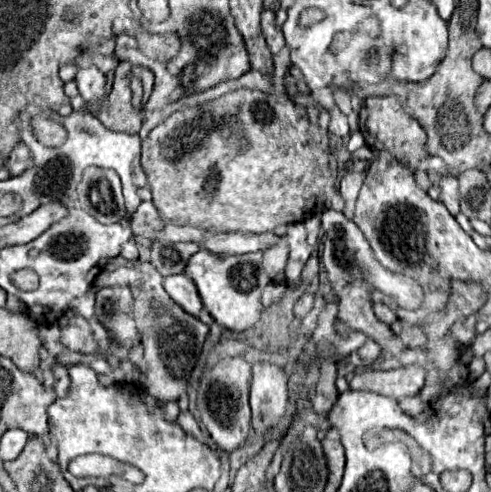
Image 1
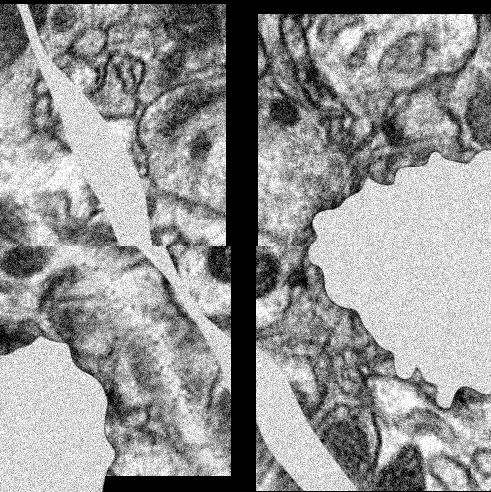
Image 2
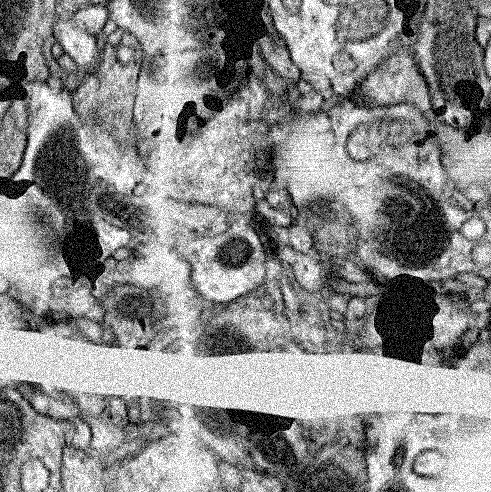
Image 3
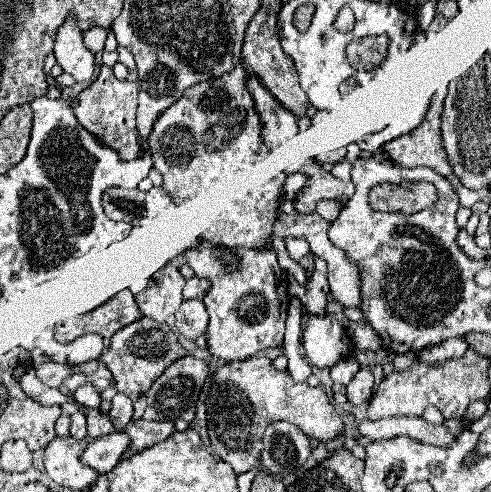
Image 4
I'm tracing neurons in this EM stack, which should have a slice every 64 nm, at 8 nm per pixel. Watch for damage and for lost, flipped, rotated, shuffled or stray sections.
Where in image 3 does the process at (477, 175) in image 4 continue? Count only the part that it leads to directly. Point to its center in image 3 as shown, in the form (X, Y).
(447, 50)

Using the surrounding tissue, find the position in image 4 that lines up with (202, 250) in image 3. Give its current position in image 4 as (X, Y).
(220, 299)

